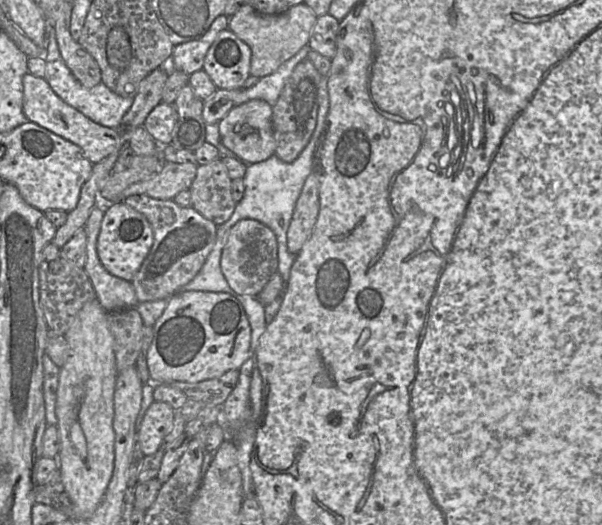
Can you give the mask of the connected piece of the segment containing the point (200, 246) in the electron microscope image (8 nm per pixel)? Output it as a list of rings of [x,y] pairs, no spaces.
[[[144,194],[126,197],[123,202],[142,213],[153,229],[153,245],[131,280],[139,303],[169,299],[190,282],[202,268],[216,239],[217,225],[192,207],[181,207],[173,200],[161,200]]]

